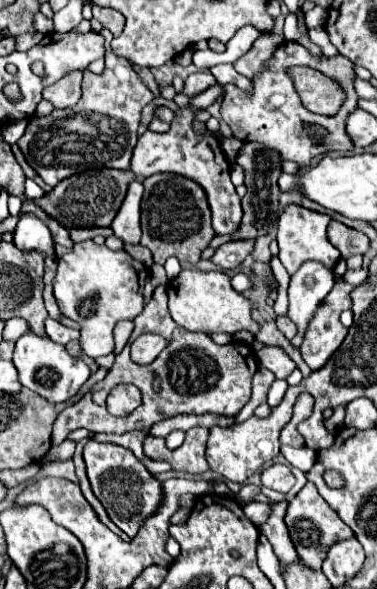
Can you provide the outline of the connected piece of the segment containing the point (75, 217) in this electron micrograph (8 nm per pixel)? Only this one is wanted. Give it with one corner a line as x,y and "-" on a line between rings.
88,169
76,175
70,175
62,179
50,195
44,195
40,199
34,199
38,207
42,207
52,219
62,223
66,229
82,229
82,227
110,227
112,219
116,217
130,181
134,181
136,175
132,171
120,171
120,169

